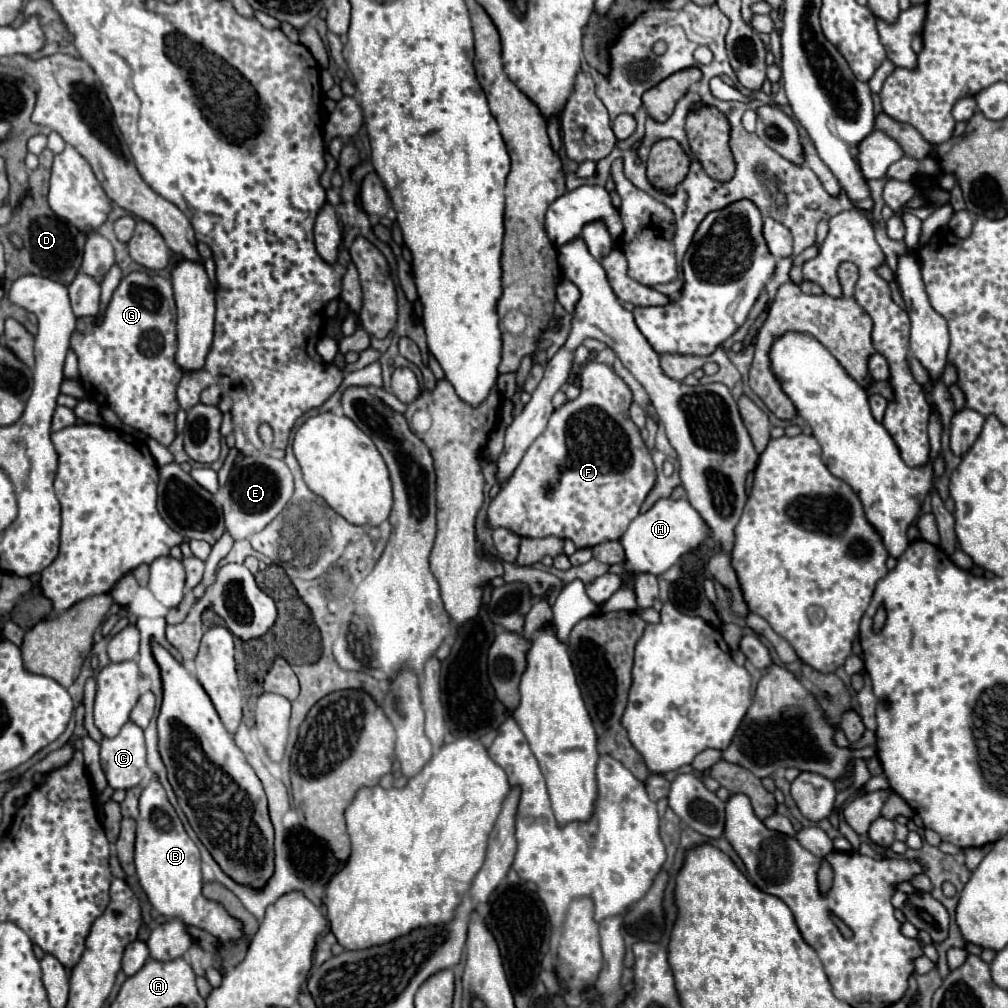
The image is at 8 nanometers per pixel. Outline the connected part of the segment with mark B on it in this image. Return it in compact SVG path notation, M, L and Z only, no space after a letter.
M157 774L143 788L139 798L135 839L135 868L139 883L143 886L151 906L167 920L179 918L191 926L199 926L213 934L217 940L237 940L241 936L239 922L227 916L225 908L207 900L201 894L201 854L197 844L187 836L175 808L171 806L165 788Z

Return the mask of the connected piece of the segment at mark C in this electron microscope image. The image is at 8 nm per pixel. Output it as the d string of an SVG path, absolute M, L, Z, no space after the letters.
M127 722L115 738L103 738L101 764L111 788L137 786L149 770L143 730L135 722Z

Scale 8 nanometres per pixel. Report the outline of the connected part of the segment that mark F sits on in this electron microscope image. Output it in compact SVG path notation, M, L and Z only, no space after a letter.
M587 362L581 374L581 394L553 412L547 430L527 448L511 478L491 500L487 510L491 528L503 526L523 538L569 538L577 548L595 546L593 556L599 562L623 564L625 552L619 538L625 534L631 520L639 514L643 500L655 484L655 464L645 442L639 436L639 428L629 418L631 402L631 390L613 372L613 368L599 362Z

